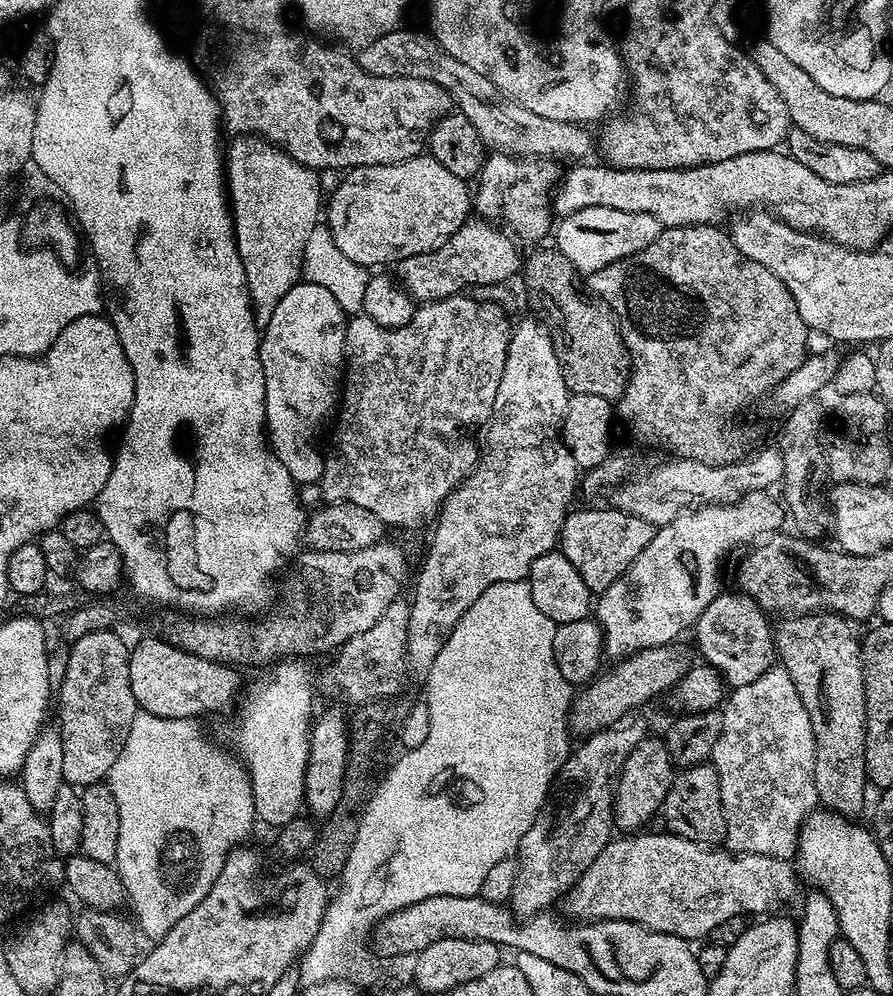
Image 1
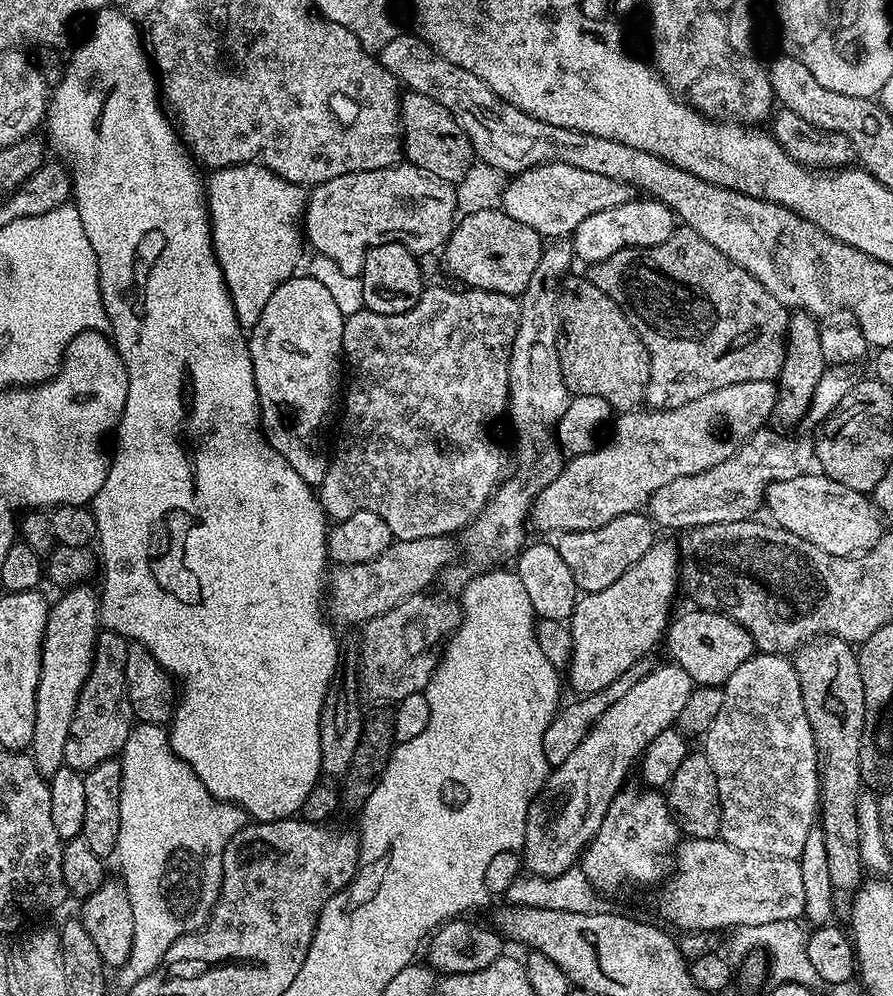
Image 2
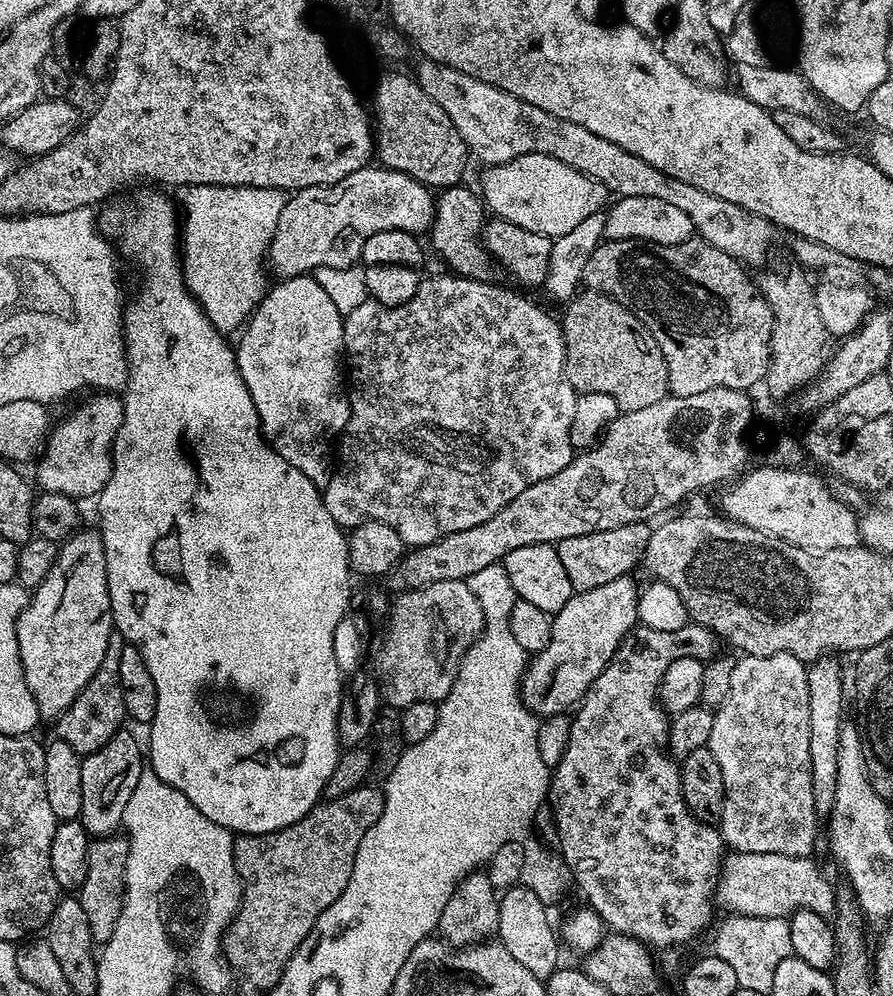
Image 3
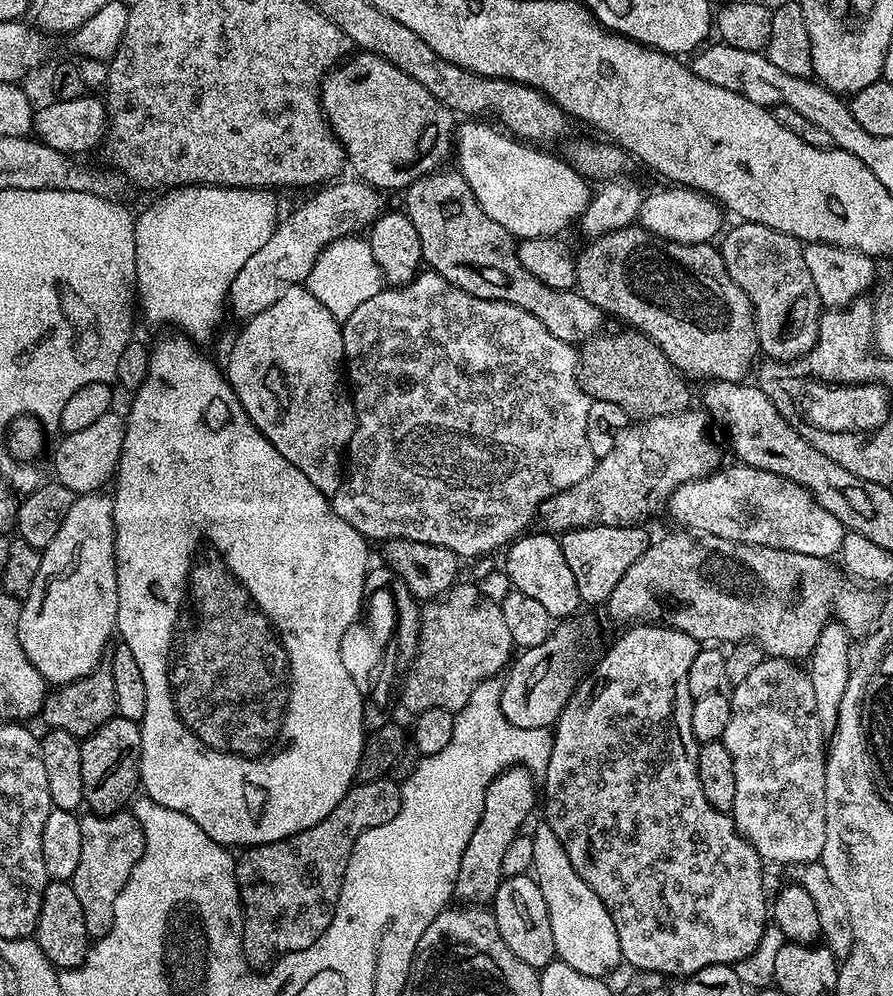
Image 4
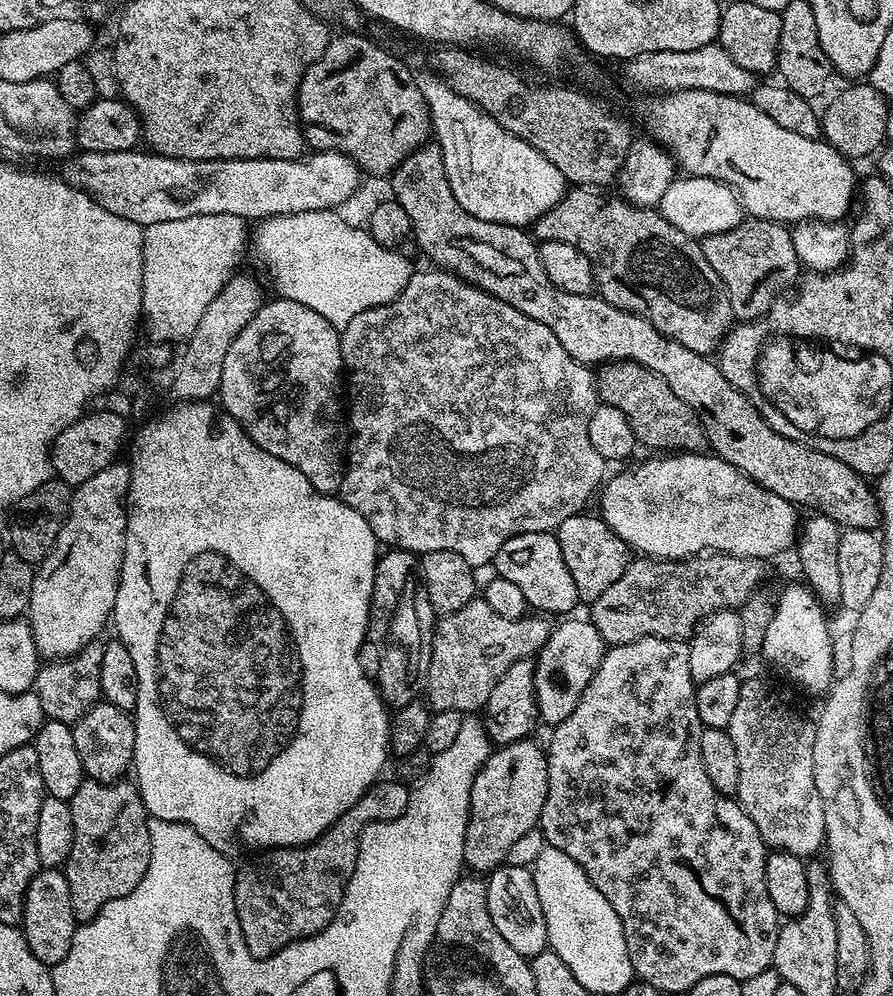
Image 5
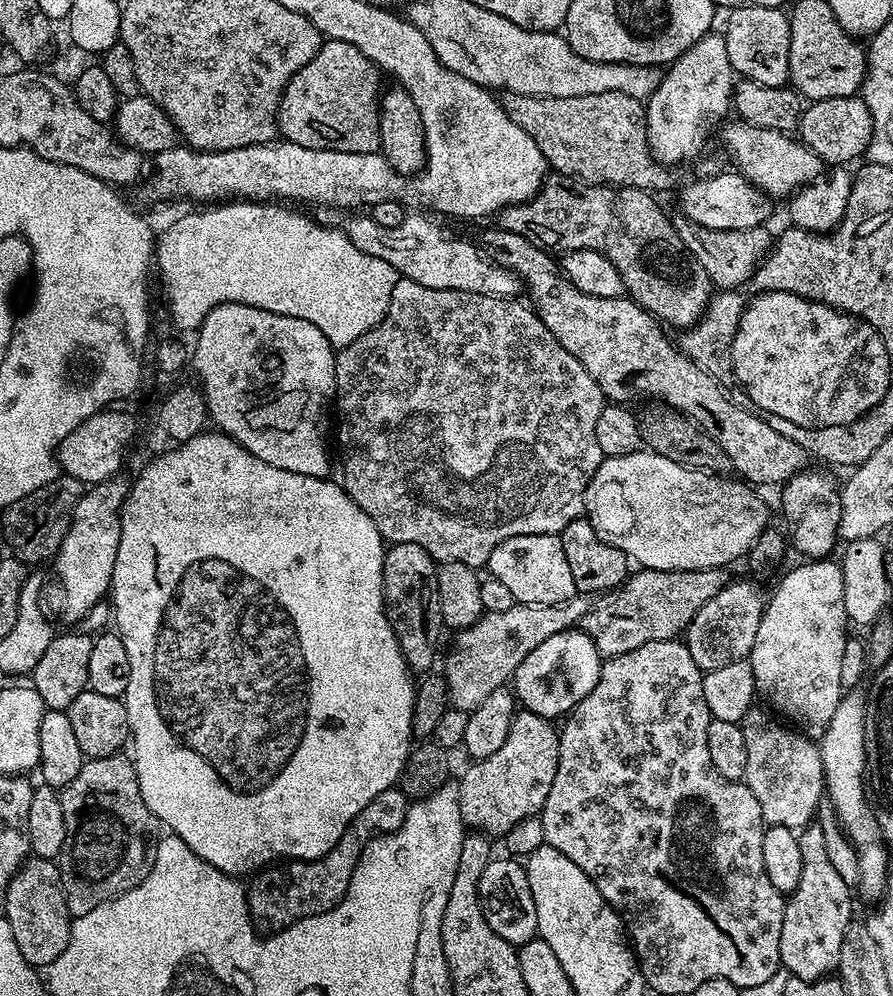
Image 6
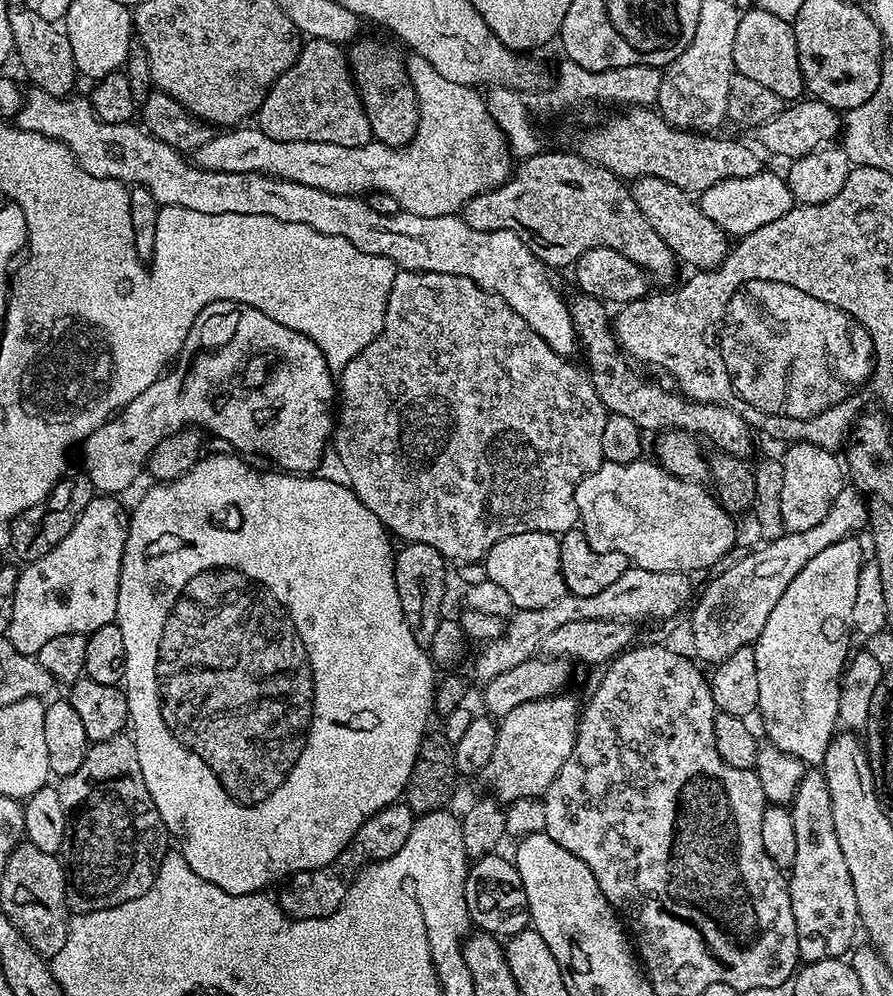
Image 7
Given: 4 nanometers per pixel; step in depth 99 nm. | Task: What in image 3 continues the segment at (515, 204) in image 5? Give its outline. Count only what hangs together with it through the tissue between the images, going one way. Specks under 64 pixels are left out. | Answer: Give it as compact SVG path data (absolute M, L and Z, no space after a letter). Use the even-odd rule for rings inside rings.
M526 154L505 164L491 165L487 171L482 191L487 211L493 217L522 226L522 230L534 230L534 234L553 238L570 234L574 226L601 211L610 200L608 187L601 180L590 178L546 154Z

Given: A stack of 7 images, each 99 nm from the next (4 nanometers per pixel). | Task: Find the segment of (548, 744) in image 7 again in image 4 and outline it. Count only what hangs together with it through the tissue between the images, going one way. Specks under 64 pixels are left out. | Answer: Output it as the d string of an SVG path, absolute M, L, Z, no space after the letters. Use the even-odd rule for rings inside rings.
M519 766L508 768L492 779L484 791L484 805L478 826L474 826L474 834L470 834L470 842L466 842L460 855L454 893L457 901L468 906L488 906L493 903L495 892L505 878L502 874L502 857L506 854L506 846L510 846L510 842L521 835L523 828L520 827L535 804L537 807L538 784L528 769Z

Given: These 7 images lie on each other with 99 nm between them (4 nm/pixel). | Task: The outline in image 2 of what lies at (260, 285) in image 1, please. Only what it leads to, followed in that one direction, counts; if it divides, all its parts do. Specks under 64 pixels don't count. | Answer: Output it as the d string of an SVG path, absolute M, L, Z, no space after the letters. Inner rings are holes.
M235 164L229 168L217 168L211 173L212 177L206 180L206 195L208 197L208 219L212 222L212 248L216 252L216 261L220 264L220 269L224 275L224 281L228 287L230 298L234 302L236 317L242 322L255 322L262 318L262 310L266 310L266 302L274 295L274 290L282 286L291 276L297 275L300 264L300 240L302 244L301 220L304 215L304 205L308 202L308 192L301 185L294 182L286 182L278 174L274 174L270 169L264 168L261 164Z

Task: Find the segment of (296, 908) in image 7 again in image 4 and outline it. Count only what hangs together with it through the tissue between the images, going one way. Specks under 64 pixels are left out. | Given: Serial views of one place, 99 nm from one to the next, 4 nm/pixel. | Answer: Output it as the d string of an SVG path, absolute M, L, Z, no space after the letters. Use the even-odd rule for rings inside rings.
M392 778L356 782L348 789L346 798L342 798L342 802L334 806L332 813L322 818L318 826L310 826L310 830L302 830L278 842L254 844L241 851L244 853L236 860L236 884L241 893L246 894L246 903L242 908L245 919L244 955L248 957L251 968L267 970L288 952L309 948L318 942L318 938L330 926L333 905L339 900L355 840L368 828L388 825L391 820L395 820L401 806L400 784L392 781Z

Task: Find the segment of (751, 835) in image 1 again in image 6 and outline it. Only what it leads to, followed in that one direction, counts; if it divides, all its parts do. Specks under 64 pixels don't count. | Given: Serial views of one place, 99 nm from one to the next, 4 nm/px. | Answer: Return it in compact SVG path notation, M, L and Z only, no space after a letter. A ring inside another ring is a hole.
M760 706L745 714L742 727L746 734L746 770L742 782L758 798L765 825L803 830L813 823L812 815L826 792L822 758L815 739L807 740L803 731L776 720L771 720Z

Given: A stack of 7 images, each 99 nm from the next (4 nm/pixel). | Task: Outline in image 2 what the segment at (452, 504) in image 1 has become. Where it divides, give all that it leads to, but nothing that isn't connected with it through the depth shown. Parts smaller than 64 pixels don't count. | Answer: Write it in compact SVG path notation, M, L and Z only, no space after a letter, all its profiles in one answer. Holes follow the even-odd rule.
M560 238L549 243L545 247L542 258L538 258L538 267L534 269L534 274L530 277L530 286L526 286L526 290L518 297L520 317L518 318L518 330L512 343L512 354L510 356L510 366L508 367L508 410L506 420L512 423L512 432L516 435L516 456L520 459L521 468L517 470L516 476L509 475L501 483L500 487L493 491L492 497L488 500L488 505L472 519L472 523L467 528L463 529L462 560L464 556L464 564L456 562L444 569L442 581L444 580L445 589L443 588L443 591L445 593L463 593L464 587L471 582L473 576L478 576L481 572L503 565L500 564L503 560L509 559L508 561L511 561L519 556L521 548L525 547L526 544L524 524L526 528L530 520L532 505L536 502L536 495L561 470L562 459L560 460L560 456L562 457L562 452L554 439L554 429L556 423L562 418L562 414L566 414L570 393L562 374L560 348L558 347L562 340L560 294L562 281L573 271L573 269L571 270L572 260L574 261L574 253L572 245L567 239Z

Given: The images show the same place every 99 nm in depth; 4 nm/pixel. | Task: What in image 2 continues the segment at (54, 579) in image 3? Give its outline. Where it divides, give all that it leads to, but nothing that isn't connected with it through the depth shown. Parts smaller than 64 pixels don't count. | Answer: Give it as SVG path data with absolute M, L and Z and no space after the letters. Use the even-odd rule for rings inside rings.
M88 586L71 587L49 609L47 628L44 631L43 654L40 656L38 690L35 692L34 731L28 747L29 755L39 772L51 778L64 766L66 740L77 708L78 694L89 676L100 633L100 612L97 593Z

